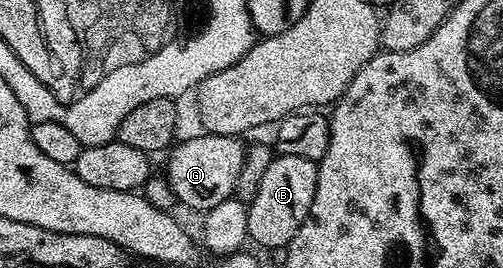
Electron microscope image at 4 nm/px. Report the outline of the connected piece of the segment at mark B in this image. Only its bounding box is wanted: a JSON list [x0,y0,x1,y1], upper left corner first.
[247,154,317,251]

